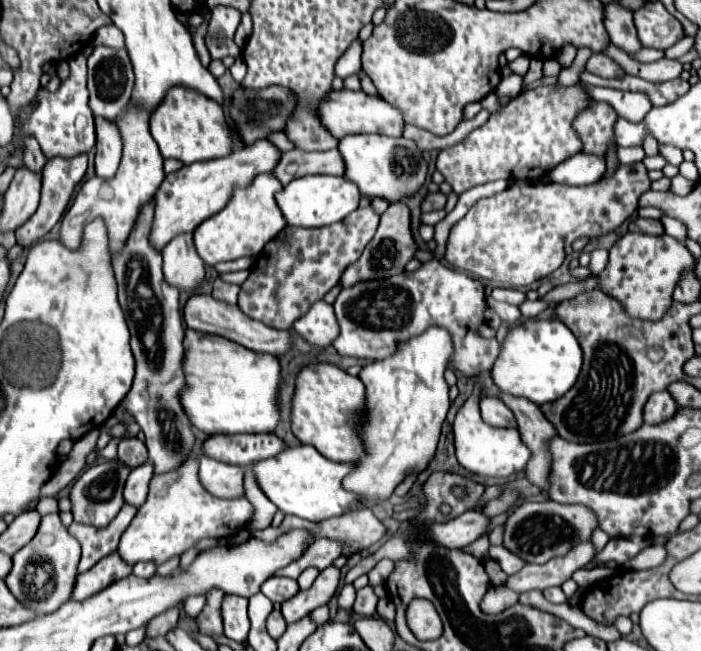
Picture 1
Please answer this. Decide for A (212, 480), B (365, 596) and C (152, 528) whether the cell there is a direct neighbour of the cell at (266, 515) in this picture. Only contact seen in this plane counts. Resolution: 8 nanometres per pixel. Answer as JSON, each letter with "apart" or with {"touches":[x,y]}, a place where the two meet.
{"A":{"touches":[243,482]},"B":"apart","C":{"touches":[252,510]}}

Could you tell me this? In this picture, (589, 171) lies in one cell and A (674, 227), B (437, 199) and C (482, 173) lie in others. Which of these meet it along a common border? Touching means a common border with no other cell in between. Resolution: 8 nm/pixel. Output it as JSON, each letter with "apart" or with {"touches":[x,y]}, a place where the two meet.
{"A":"apart","B":"apart","C":{"touches":[562,161]}}

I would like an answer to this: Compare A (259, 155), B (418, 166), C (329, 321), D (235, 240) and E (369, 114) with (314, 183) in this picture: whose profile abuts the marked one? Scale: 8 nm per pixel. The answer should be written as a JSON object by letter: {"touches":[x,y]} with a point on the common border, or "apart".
{"A":"apart","B":{"touches":[353,183]},"C":"apart","D":{"touches":[278,205]},"E":"apart"}

